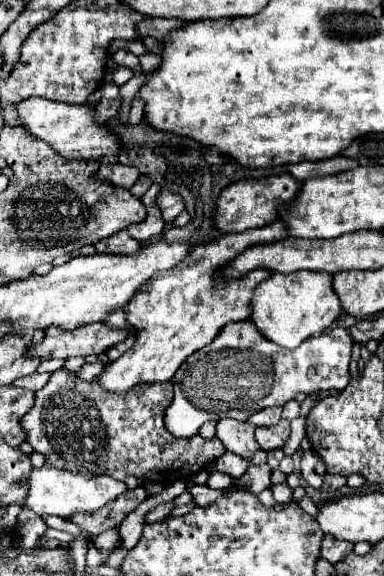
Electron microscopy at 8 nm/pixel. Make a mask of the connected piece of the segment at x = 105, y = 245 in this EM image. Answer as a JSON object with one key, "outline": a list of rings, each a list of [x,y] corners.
{"outline":[[[116,232],[112,234],[108,240],[100,240],[94,244],[96,252],[104,252],[104,254],[128,254],[134,252],[134,238],[128,236],[128,232]]]}

